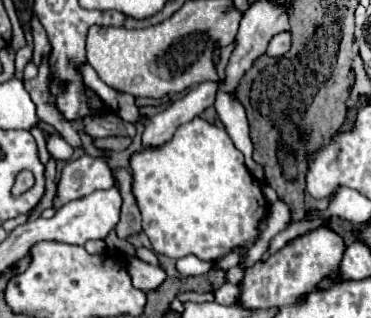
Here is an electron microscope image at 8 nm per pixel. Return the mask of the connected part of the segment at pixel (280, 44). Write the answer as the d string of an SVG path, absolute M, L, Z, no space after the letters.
M278 33L276 37L272 37L272 41L268 43L268 55L270 57L282 57L286 51L290 49L290 33Z

